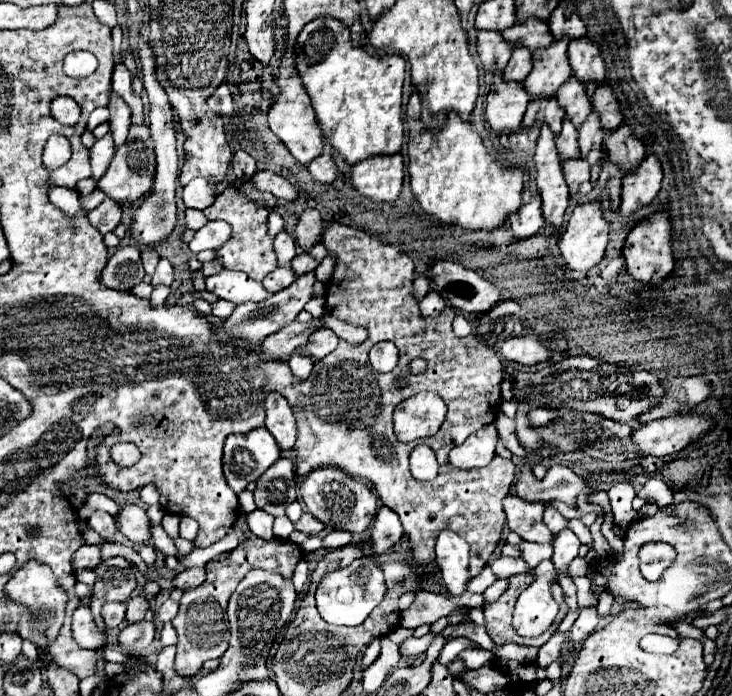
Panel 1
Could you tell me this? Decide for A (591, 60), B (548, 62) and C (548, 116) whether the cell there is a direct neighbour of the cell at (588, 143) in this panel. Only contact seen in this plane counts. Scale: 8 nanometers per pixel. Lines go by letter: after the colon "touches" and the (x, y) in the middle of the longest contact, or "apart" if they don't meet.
A: apart
B: apart
C: apart

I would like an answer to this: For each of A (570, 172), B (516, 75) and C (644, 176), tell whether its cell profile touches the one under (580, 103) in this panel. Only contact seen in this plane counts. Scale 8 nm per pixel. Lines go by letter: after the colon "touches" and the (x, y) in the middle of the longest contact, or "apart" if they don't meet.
A: apart
B: apart
C: apart

